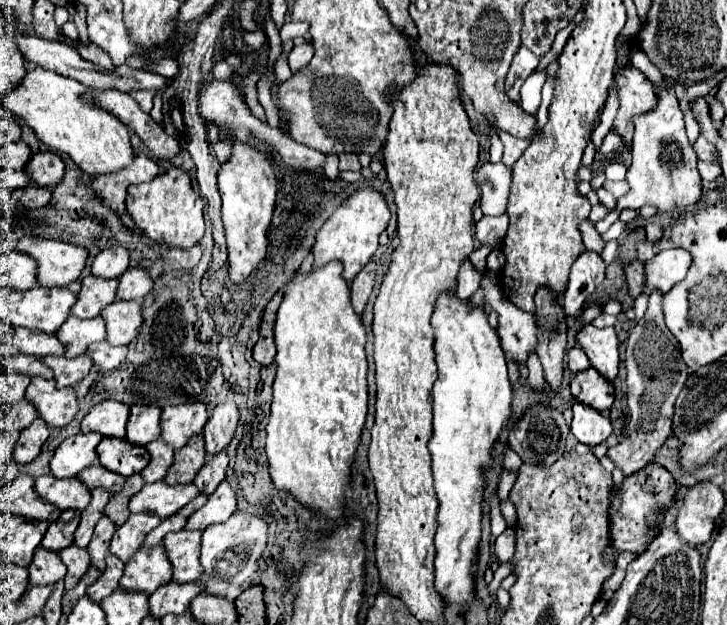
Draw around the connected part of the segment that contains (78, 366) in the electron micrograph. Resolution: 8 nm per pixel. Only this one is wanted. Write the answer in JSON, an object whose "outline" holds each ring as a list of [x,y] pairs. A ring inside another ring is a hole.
{"outline":[[[47,355],[43,359],[45,365],[49,365],[55,373],[55,383],[59,387],[73,387],[75,383],[79,383],[93,367],[93,361],[89,355],[79,355],[73,359],[67,357],[55,357],[55,355]]]}

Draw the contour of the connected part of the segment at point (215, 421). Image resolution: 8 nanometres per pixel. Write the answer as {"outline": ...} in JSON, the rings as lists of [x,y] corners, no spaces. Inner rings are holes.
{"outline":[[[223,401],[213,407],[211,417],[203,427],[207,457],[223,451],[229,445],[229,441],[235,435],[237,423],[239,423],[239,409],[233,401]]]}

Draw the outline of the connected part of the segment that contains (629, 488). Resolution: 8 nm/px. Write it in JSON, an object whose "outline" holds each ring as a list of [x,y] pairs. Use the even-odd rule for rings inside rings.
{"outline":[[[649,463],[637,473],[623,479],[621,487],[613,495],[609,505],[609,531],[611,531],[611,545],[615,551],[629,551],[629,553],[643,553],[647,545],[655,539],[659,529],[659,517],[663,509],[667,509],[677,495],[677,483],[671,473],[657,465]]]}

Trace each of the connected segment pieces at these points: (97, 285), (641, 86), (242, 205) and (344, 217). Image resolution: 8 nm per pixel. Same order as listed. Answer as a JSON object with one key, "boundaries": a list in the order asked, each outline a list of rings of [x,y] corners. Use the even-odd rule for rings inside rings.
{"boundaries":[[[[87,275],[83,281],[83,287],[79,291],[77,303],[73,305],[71,313],[79,319],[93,319],[99,315],[99,311],[115,301],[117,291],[117,279],[101,279]]],[[[623,67],[615,73],[615,87],[619,93],[619,111],[615,115],[611,131],[621,137],[623,145],[613,151],[615,157],[621,157],[627,151],[631,133],[631,117],[647,113],[655,107],[655,87],[653,83],[635,67]]],[[[239,139],[231,141],[231,157],[219,167],[217,185],[223,199],[223,225],[227,231],[229,273],[235,283],[247,279],[263,261],[267,251],[267,229],[275,209],[277,181],[271,163],[257,147]]],[[[363,185],[355,193],[351,193],[337,209],[331,213],[331,217],[323,223],[323,227],[317,231],[317,241],[313,245],[313,255],[315,255],[315,267],[325,265],[331,259],[337,259],[343,263],[343,277],[347,283],[353,281],[355,273],[367,265],[367,261],[373,257],[377,251],[377,239],[385,231],[389,223],[391,211],[387,207],[387,201],[381,191]]]]}

